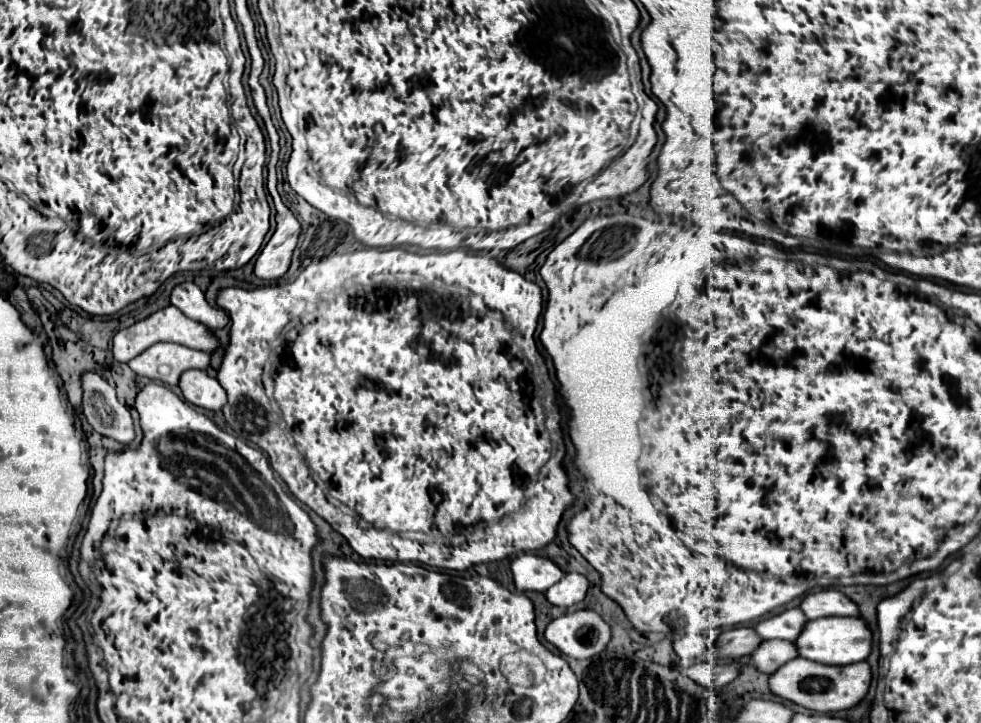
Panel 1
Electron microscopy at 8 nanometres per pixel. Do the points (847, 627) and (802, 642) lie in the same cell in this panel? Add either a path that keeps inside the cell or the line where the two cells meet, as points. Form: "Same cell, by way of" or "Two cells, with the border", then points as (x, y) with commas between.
Same cell, by way of (824, 638)

